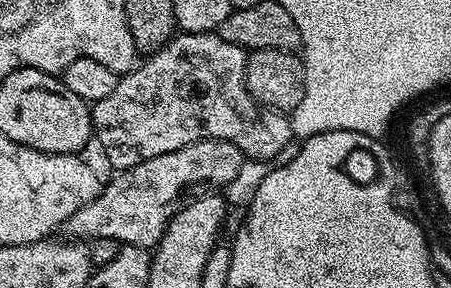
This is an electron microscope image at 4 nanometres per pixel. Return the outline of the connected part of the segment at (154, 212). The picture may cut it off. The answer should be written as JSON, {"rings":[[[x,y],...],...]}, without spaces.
{"rings":[[[202,138],[200,142],[177,148],[177,152],[165,152],[165,156],[141,160],[141,164],[118,171],[114,175],[116,178],[108,186],[106,183],[92,202],[77,208],[73,216],[66,218],[61,227],[62,237],[67,240],[108,238],[124,246],[154,248],[159,245],[161,236],[171,223],[176,203],[180,201],[178,198],[190,186],[199,186],[204,182],[207,188],[223,188],[219,186],[229,185],[242,172],[243,162],[245,156],[241,148],[220,138]]]}

